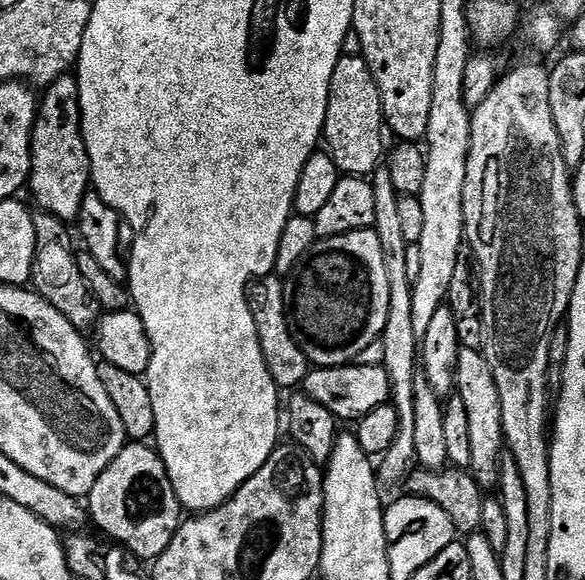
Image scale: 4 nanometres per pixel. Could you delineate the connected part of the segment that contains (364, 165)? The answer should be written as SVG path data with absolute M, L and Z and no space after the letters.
M342 57L332 72L324 131L325 149L333 156L339 175L370 176L383 165L382 130L384 134L380 92L365 58Z

